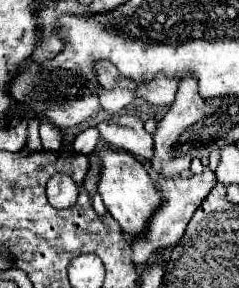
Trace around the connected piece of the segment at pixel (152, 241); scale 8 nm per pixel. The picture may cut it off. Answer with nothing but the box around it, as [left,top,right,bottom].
[123,167,215,265]

